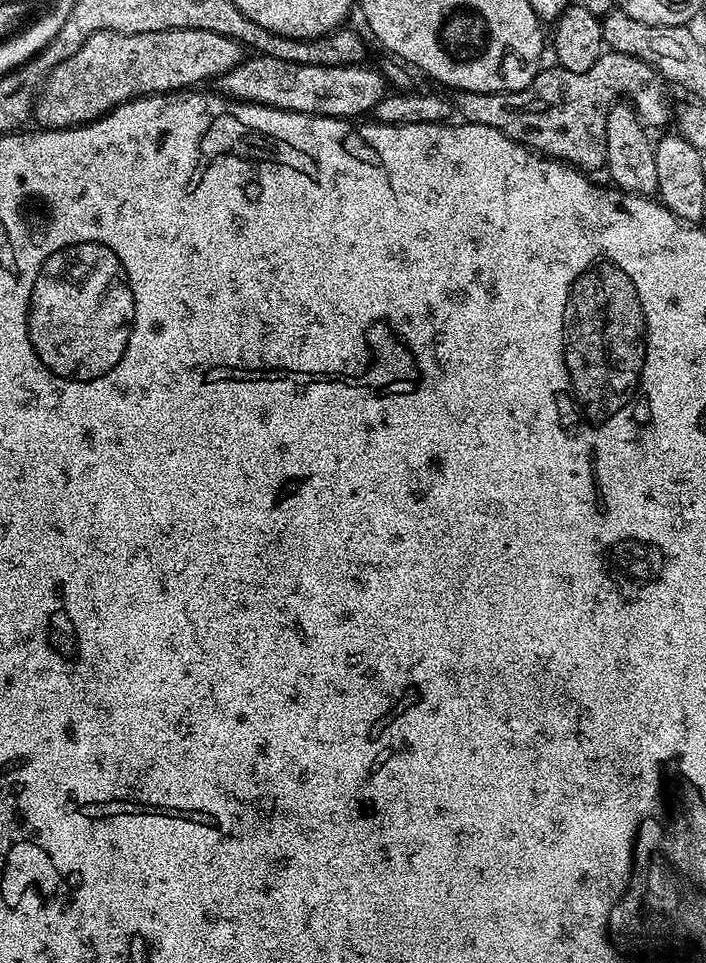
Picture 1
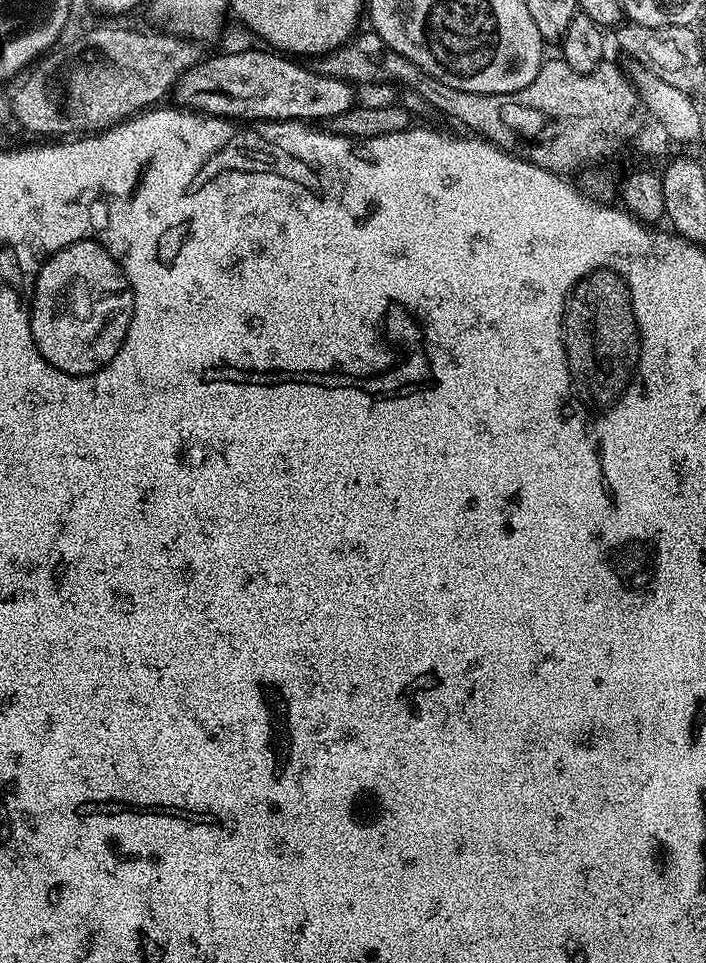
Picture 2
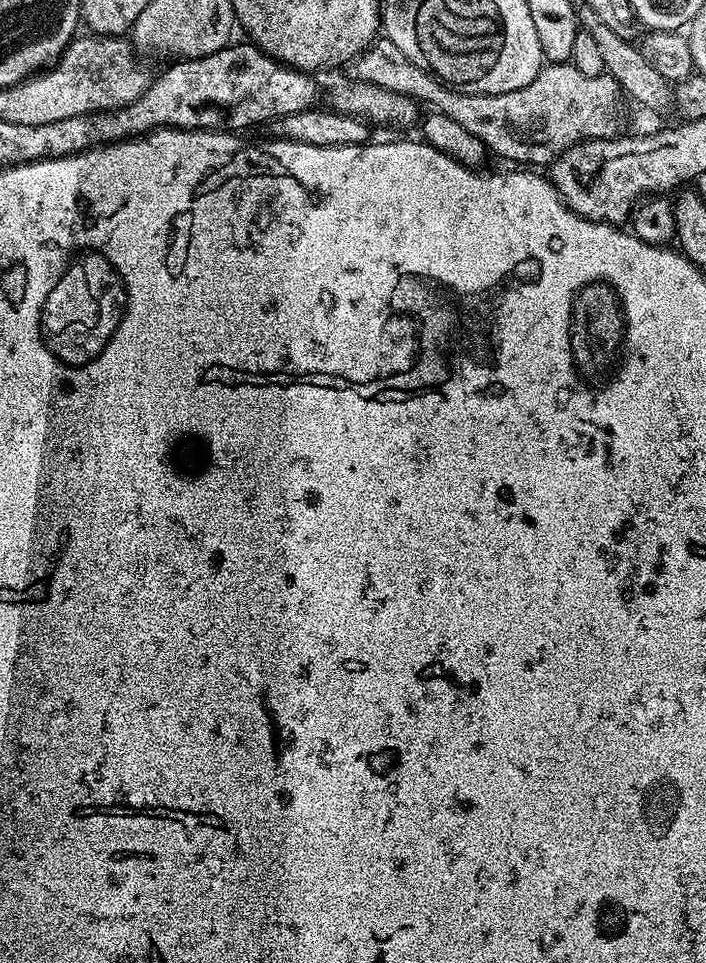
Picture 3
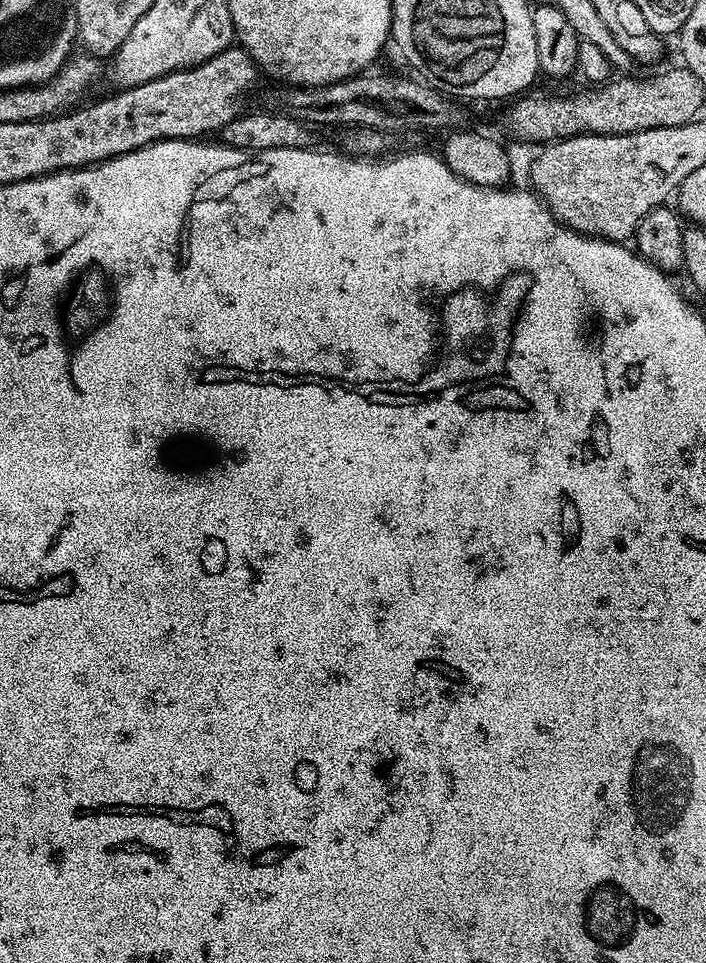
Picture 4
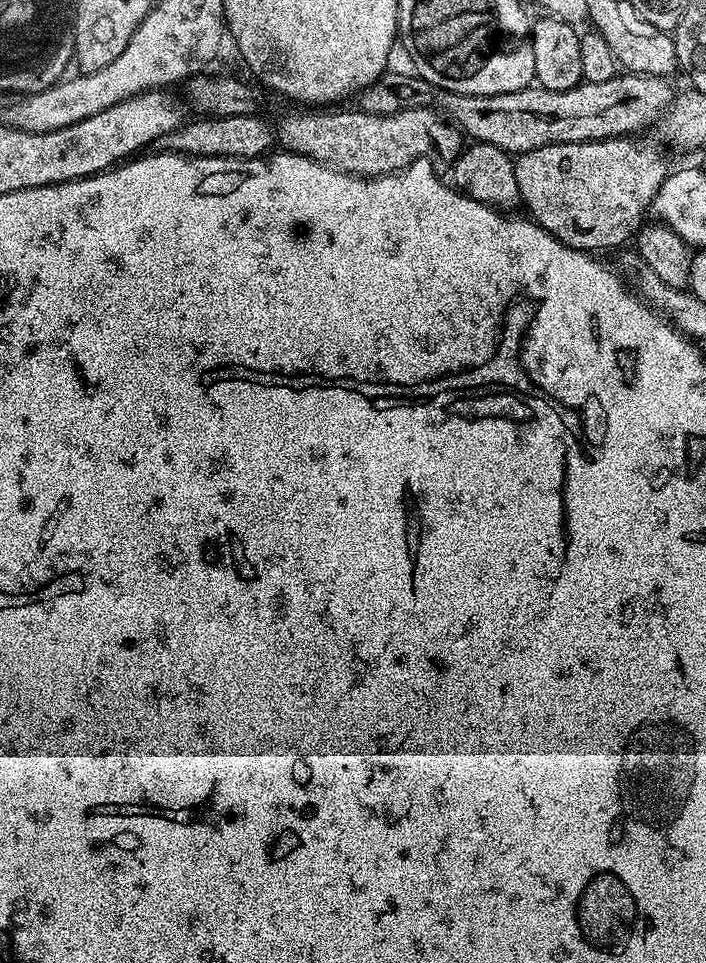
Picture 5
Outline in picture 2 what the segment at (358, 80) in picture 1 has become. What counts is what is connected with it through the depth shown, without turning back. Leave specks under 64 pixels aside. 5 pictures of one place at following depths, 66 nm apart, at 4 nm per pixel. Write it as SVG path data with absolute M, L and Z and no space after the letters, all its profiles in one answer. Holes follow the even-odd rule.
M260 48L201 59L176 83L175 103L185 110L237 122L327 122L338 114L346 114L346 110L357 103L349 81L318 74L312 67L304 65L303 68L300 62L287 55Z

